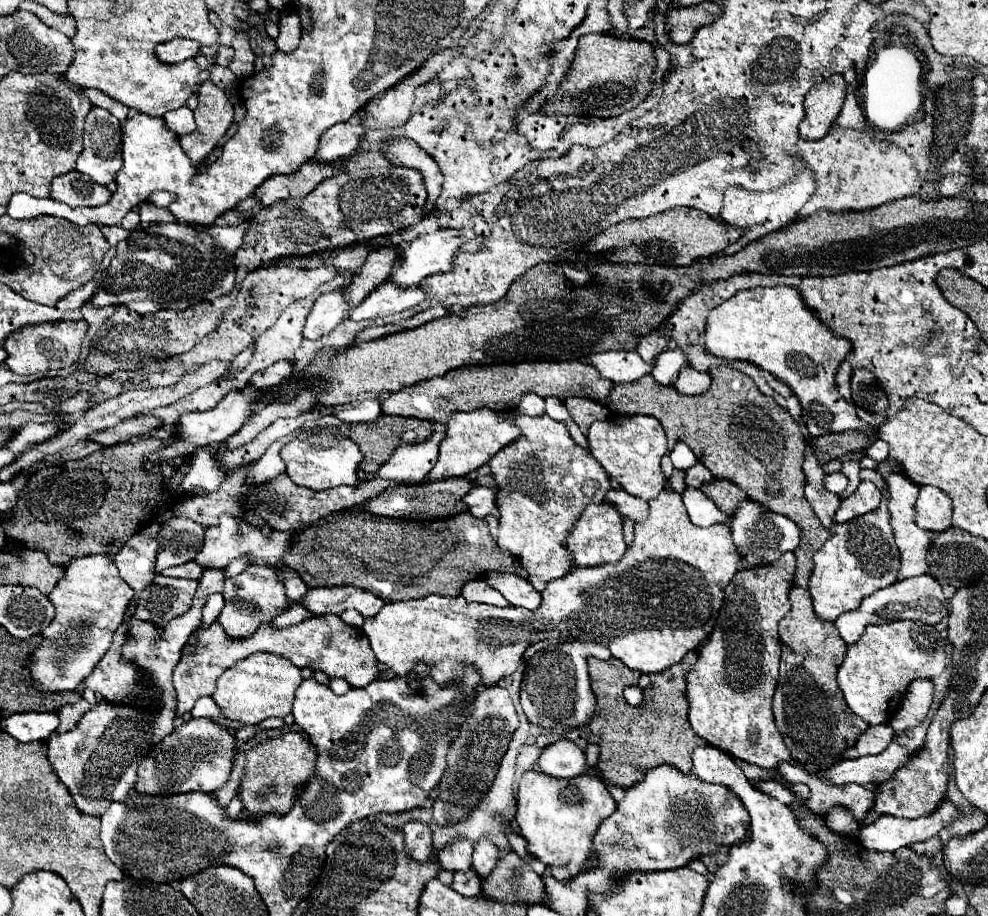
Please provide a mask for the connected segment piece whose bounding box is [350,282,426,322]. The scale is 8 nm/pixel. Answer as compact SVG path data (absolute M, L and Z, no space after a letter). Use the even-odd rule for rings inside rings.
M382 282L374 292L370 292L370 296L366 296L366 300L362 304L358 304L352 310L350 318L360 322L360 320L376 318L376 316L390 316L390 314L408 310L408 308L420 304L424 298L426 298L426 294L420 286L402 288L394 282Z

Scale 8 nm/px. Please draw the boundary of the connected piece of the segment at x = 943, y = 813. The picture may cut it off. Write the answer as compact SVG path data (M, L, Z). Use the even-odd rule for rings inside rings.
M944 802L932 816L922 816L916 820L906 820L906 818L894 818L894 816L880 816L876 822L862 826L860 828L860 842L866 850L878 850L878 852L894 852L898 848L904 846L912 846L914 842L924 842L930 840L934 836L938 836L938 832L946 826L950 826L954 820L958 820L962 816L962 808L954 806L952 802Z

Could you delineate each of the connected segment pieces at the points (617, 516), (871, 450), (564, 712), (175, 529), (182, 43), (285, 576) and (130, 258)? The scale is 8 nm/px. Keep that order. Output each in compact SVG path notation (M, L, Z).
M588 504L580 518L574 522L566 546L570 558L576 566L598 566L606 562L618 562L626 552L626 542L622 536L622 514L612 504Z
M874 440L874 444L870 444L865 450L865 456L875 461L880 462L888 458L890 452L890 446L884 442L884 440Z
M564 642L536 652L524 670L520 686L520 706L528 722L542 728L560 728L560 726L582 726L590 722L594 708L594 694L586 676L586 660L590 656L610 658L610 650L602 644L584 644L584 642Z
M172 516L166 520L156 534L158 540L158 556L156 556L156 572L162 572L170 566L180 566L200 552L204 544L204 528L194 520Z
M174 38L170 42L156 46L156 58L166 64L178 64L188 58L194 58L200 52L200 44L186 38Z
M282 570L282 572L278 572L278 576L280 576L280 580L282 580L282 584L284 584L286 594L288 594L290 600L296 600L296 602L298 600L304 600L308 588L306 588L306 584L302 582L302 578L296 572Z
M242 222L238 226L212 226L212 228L200 228L200 232L194 228L194 226L188 226L188 224L150 224L148 228L142 228L142 230L134 230L128 238L124 238L118 246L116 246L116 256L112 258L110 262L110 284L108 286L100 286L96 296L90 300L94 306L110 306L110 304L126 304L128 308L134 308L136 312L140 314L154 314L158 310L184 310L184 308L190 308L202 300L214 300L222 294L228 294L232 288L234 288L234 262L232 262L232 256L234 252L242 246L242 236L244 236L244 230L246 230L246 224L248 222Z

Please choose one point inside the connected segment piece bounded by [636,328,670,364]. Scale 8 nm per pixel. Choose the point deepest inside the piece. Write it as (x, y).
(649, 346)

